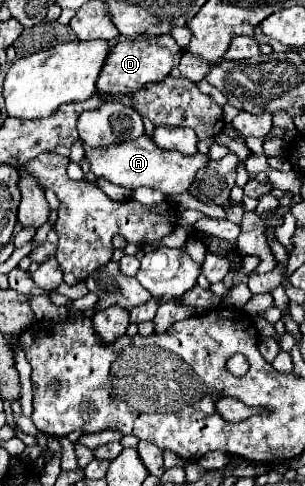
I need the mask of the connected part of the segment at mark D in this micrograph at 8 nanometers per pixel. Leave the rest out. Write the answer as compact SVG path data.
M171 35L147 37L147 39L133 39L133 41L119 41L111 47L101 75L97 79L97 91L101 93L129 93L137 91L145 83L165 79L179 63L183 51Z

